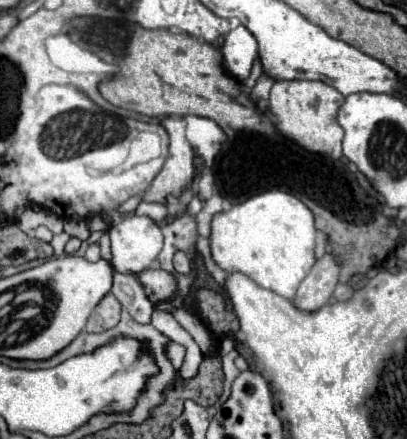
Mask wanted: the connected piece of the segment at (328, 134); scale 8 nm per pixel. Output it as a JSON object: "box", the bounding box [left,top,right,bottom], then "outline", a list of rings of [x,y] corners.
{"box":[270,81,344,159],"outline":[[[274,81],[270,91],[270,113],[274,115],[276,127],[290,139],[294,139],[300,147],[306,147],[314,153],[334,155],[334,159],[342,157],[342,137],[344,129],[336,123],[338,109],[344,103],[344,95],[336,91],[332,85],[322,81]]]}

